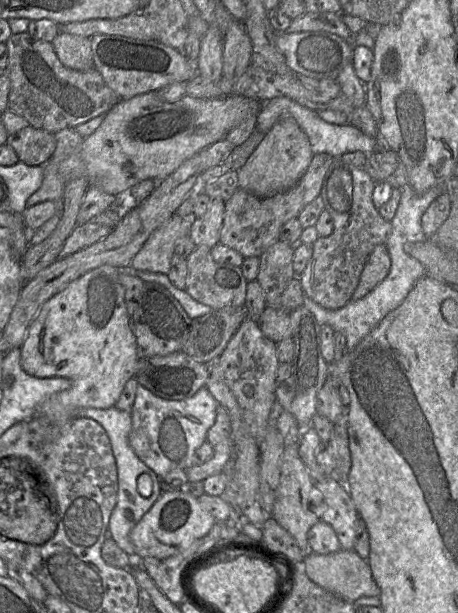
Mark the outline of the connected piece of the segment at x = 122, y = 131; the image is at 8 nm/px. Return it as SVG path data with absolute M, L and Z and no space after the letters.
M148 92L130 99L120 100L105 114L103 122L96 131L84 138L82 159L75 154L63 161L53 161L50 158L43 165L42 184L27 199L27 207L44 201L54 201L57 204L62 204L65 185L79 177L87 177L89 185L96 185L104 192L115 196L115 198L118 194L130 190L142 180L162 181L175 172L186 160L224 138L248 116L258 114L263 103L237 94L207 99L184 95L174 103L167 103L157 95L157 92Z

